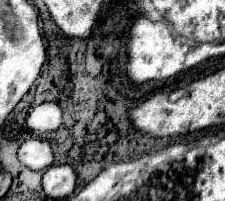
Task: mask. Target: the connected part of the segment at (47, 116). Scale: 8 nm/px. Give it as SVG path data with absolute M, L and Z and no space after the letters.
M44 102L28 114L26 126L36 134L54 132L62 126L62 108L56 102Z

